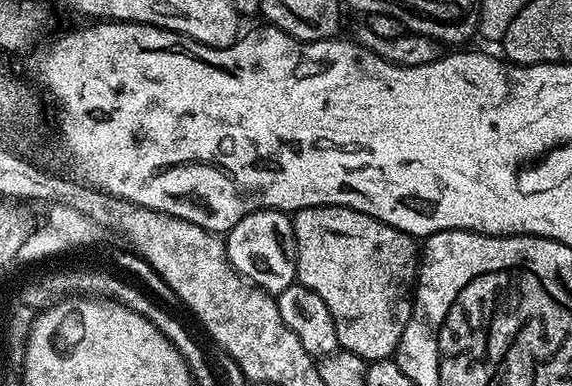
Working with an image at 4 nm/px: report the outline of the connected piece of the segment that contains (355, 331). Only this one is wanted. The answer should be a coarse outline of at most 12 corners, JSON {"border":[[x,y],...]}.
{"border":[[360,210],[293,213],[297,283],[341,351],[388,360],[420,248]]}

